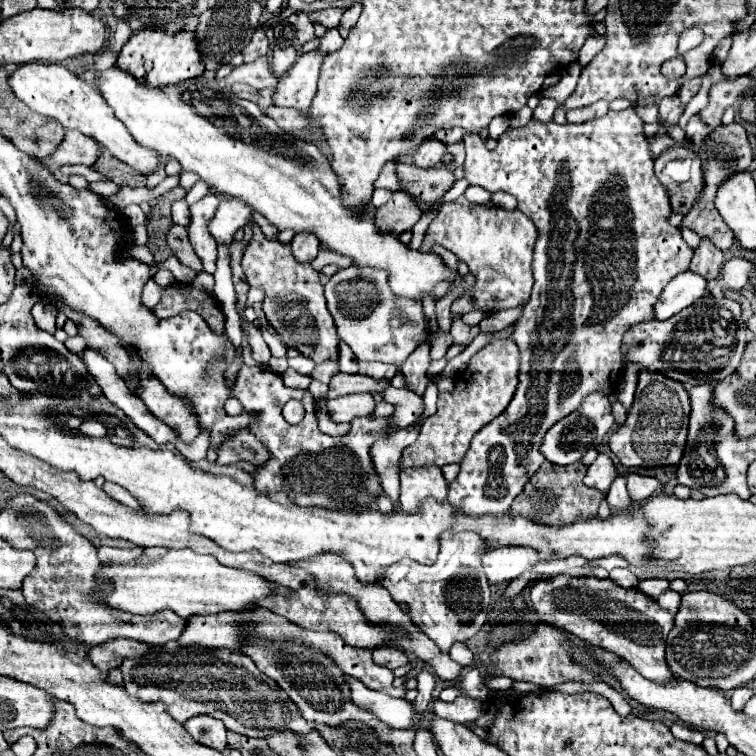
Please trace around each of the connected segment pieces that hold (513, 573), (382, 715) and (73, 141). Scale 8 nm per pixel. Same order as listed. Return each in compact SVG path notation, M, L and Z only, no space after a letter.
M514 546L496 548L482 556L482 566L490 584L506 584L538 562L538 552L534 552L532 548Z
M346 678L346 680L350 682L354 704L376 714L384 724L392 728L410 728L412 726L412 718L416 716L416 710L408 700L392 698L384 692L370 690L364 684L360 684L360 680L356 678Z
M68 132L66 140L58 146L45 166L53 173L62 165L86 164L92 166L100 158L100 146L96 140L84 136L82 132Z

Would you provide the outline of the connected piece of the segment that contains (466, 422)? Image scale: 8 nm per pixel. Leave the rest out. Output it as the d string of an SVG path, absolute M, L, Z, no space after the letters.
M482 348L472 356L470 364L458 376L462 382L456 382L452 392L440 394L438 412L424 420L418 440L404 450L402 466L444 466L464 458L472 436L490 424L496 416L500 416L516 392L520 372L518 350L502 348L500 354L506 356L488 356L486 360L486 348Z

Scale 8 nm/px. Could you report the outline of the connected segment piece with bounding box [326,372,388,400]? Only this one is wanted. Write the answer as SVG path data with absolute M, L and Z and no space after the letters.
M338 372L332 376L330 384L328 384L328 394L326 400L338 398L338 396L346 396L346 394L356 394L356 392L382 392L384 386L388 382L378 382L370 376L362 376L362 374L344 374Z

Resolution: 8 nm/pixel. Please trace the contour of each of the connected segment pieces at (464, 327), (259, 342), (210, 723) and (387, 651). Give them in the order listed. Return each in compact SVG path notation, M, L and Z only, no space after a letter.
M454 314L452 318L452 338L454 342L466 342L468 336L470 336L470 326L462 322L462 316L460 314Z
M244 322L242 326L246 326L248 344L250 344L250 350L252 350L252 358L254 358L260 366L268 364L268 360L272 358L268 344L262 340L262 336L254 336L254 334L252 334L252 322Z
M194 716L184 722L184 728L192 734L196 742L216 748L218 752L226 750L226 728L220 720L210 716Z
M376 648L374 654L374 662L380 664L380 666L386 666L390 670L396 670L400 666L406 666L408 664L408 656L400 650L400 648Z

